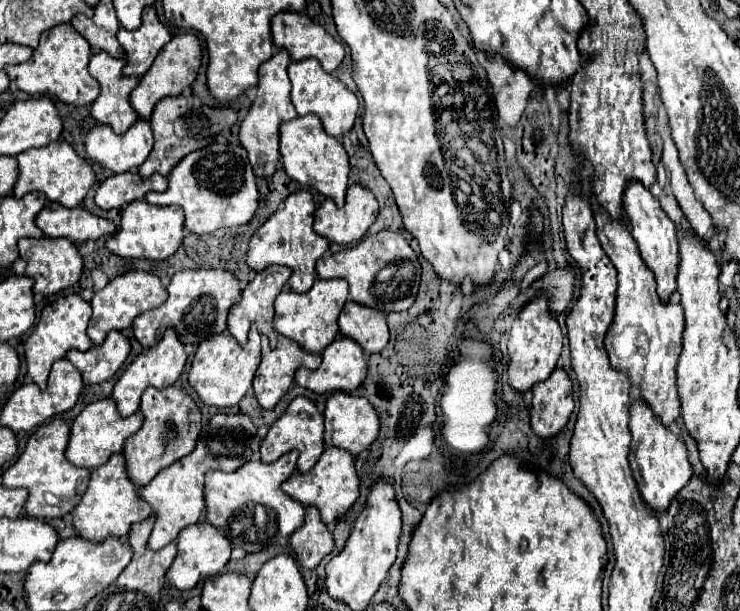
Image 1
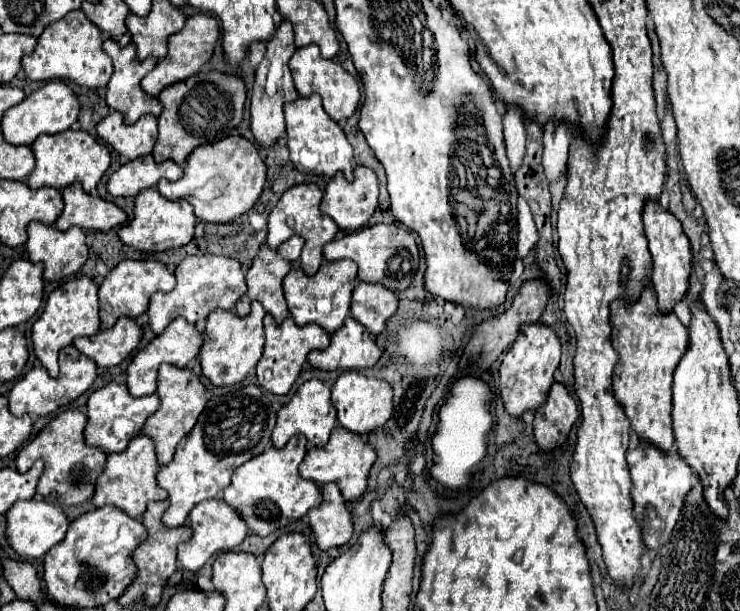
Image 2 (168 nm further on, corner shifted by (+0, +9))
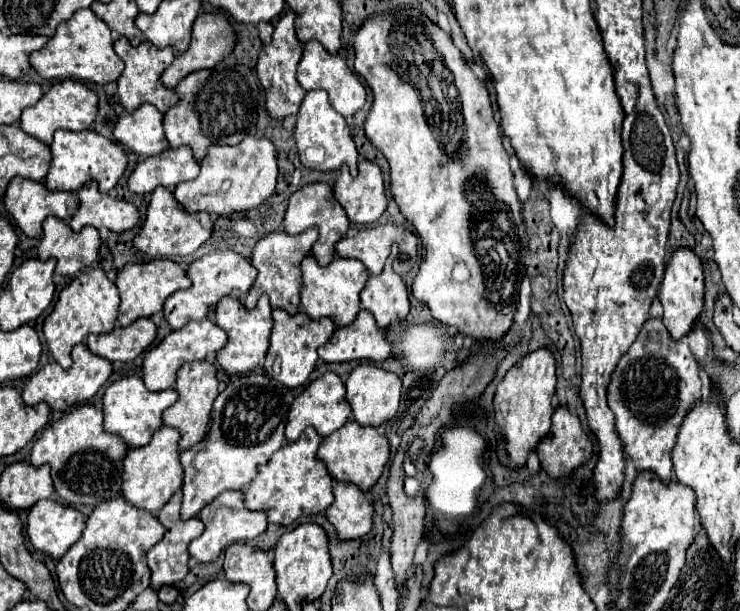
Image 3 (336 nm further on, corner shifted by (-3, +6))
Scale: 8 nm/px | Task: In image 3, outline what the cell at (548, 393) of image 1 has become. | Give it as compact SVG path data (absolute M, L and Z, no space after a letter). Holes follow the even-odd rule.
M558 407L552 415L550 433L542 437L536 451L542 469L558 479L592 455L592 443L580 425L580 419L568 407Z

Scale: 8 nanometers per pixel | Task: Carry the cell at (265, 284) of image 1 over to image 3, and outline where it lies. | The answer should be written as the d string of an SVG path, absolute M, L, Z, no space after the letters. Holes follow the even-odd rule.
M310 229L300 235L286 235L286 233L270 233L262 237L252 253L252 265L258 271L254 281L254 289L266 293L270 297L270 305L284 309L290 315L298 313L298 289L300 289L300 261L310 253L312 245L318 239L318 231Z

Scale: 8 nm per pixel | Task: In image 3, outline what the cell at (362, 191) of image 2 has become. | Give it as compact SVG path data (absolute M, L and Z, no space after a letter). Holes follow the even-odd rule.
M362 159L356 177L350 177L348 167L340 169L340 177L334 185L334 199L342 205L352 223L366 225L378 221L388 207L380 167Z

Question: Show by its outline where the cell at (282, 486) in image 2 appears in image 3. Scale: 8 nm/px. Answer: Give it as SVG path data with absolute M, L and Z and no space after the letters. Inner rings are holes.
M304 429L304 433L294 443L286 443L278 449L268 465L258 467L258 475L244 491L244 505L252 511L264 511L268 515L268 523L290 525L300 517L310 517L326 511L332 501L332 477L324 469L324 463L316 459L316 451L320 447L320 435L314 429Z

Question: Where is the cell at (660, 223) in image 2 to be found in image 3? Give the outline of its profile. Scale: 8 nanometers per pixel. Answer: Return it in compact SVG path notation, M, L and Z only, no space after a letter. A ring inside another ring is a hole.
M678 247L670 253L668 263L666 263L666 271L664 271L664 279L658 291L658 299L664 305L664 325L670 331L670 335L674 339L684 337L690 329L694 319L702 313L702 299L704 299L704 269L702 269L702 261L700 257L688 249L688 247Z

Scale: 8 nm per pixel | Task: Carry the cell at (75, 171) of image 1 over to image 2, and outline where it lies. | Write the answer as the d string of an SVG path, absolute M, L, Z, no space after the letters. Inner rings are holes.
M69 128L65 132L57 134L43 134L37 138L33 144L33 152L37 158L37 168L31 172L27 178L29 188L41 188L41 186L51 186L57 190L63 190L65 186L73 182L81 182L87 192L95 190L103 174L111 166L111 152L105 144L97 142L91 134L79 130L79 128Z

